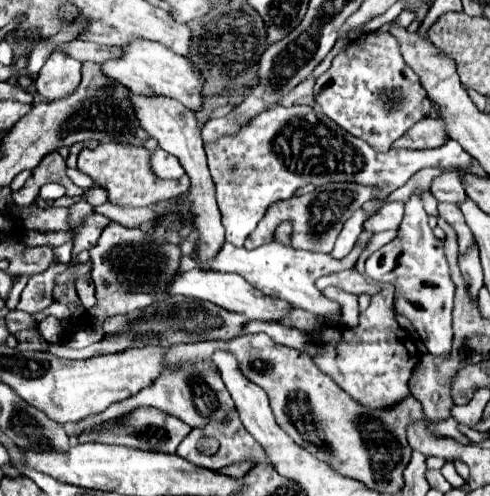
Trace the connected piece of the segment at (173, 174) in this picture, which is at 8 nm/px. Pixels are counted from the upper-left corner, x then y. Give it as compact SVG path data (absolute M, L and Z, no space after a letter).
M157 148L151 154L149 160L151 172L163 180L171 180L171 178L181 178L183 176L183 166L179 164L179 160L175 160L175 156L165 154L161 148Z

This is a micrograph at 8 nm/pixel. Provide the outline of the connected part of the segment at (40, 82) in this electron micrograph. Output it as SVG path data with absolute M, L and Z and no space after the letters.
M55 50L41 68L35 84L45 100L57 100L73 94L81 82L81 62L63 50Z

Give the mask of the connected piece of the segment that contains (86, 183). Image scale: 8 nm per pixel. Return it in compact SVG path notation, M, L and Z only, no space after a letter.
M67 168L67 176L69 176L77 186L81 186L83 190L89 190L89 188L93 186L93 180L91 180L87 174L79 172L79 170L71 170L71 168Z

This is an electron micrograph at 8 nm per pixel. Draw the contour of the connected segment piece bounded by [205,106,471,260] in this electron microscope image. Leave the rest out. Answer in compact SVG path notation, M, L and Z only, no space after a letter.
M311 106L267 108L259 116L251 118L239 132L207 142L205 152L213 182L217 186L217 202L227 232L225 238L235 246L243 246L245 238L255 230L271 204L291 198L293 192L305 184L323 186L329 182L359 182L363 186L371 186L377 208L373 212L365 212L361 208L345 222L331 252L337 260L345 258L353 250L355 238L363 230L363 222L377 214L381 202L393 190L403 186L415 172L427 166L451 168L467 166L467 162L471 162L471 156L455 140L447 140L443 146L433 150L391 148L387 152L377 152L365 140L347 134L343 128L335 126L331 118Z

